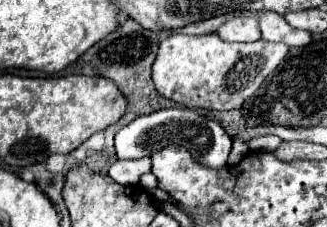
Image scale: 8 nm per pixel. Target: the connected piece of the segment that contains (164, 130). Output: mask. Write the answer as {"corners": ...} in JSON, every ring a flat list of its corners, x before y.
{"corners":[[168,107,168,109,152,111,150,115,140,115,134,121,130,121,126,127,122,127,116,133,116,157,118,159,148,157,160,151,162,147,170,145,170,141,186,147,194,159,198,159,200,163,212,169,220,169,226,165,226,159,232,147,230,135,224,131,224,127,218,121,206,115,200,115,188,107]]}

